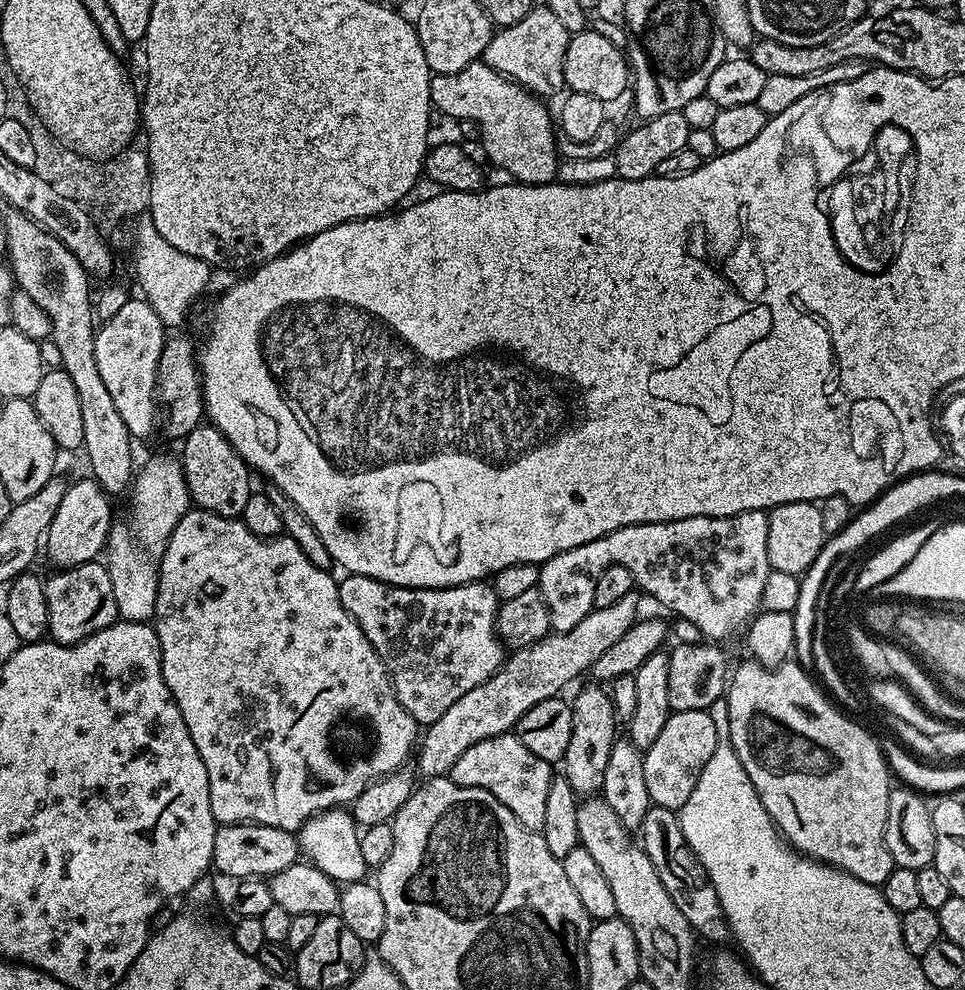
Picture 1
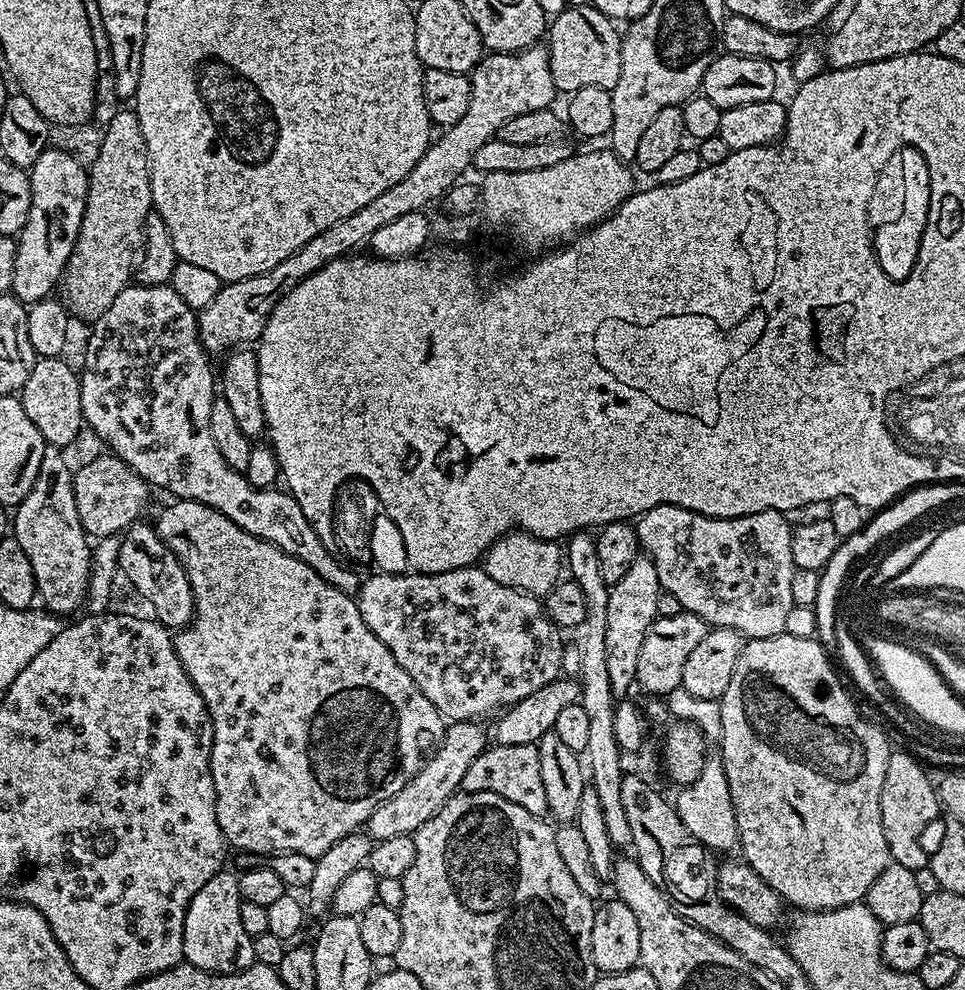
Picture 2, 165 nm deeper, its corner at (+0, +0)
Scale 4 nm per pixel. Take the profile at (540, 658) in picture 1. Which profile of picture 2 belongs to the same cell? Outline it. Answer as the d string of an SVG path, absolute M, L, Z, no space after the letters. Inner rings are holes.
M457 720L445 727L443 742L425 759L414 778L370 814L366 831L373 841L395 838L398 834L413 835L450 797L461 791L460 783L466 770L470 770L470 762L490 744L489 733L488 736L484 733L482 725L474 720Z

